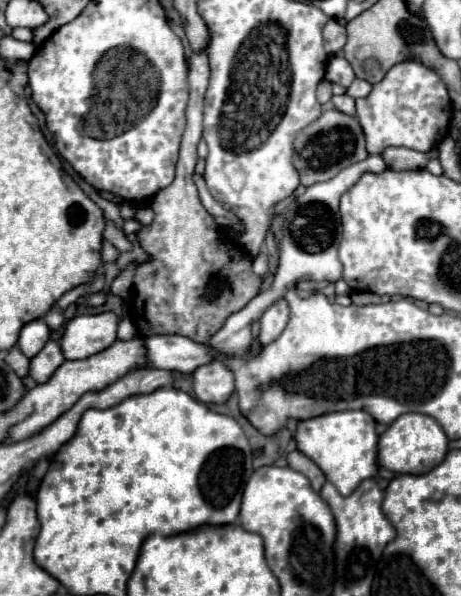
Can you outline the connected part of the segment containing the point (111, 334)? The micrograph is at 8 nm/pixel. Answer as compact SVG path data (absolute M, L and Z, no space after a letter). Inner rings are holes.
M77 315L65 323L59 347L65 359L87 359L117 339L117 315Z

